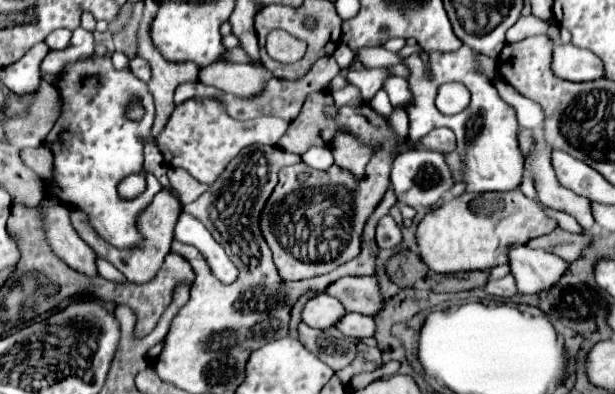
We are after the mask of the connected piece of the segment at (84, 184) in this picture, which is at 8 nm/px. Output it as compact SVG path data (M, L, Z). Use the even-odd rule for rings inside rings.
M96 44L92 56L66 64L54 86L60 102L60 118L54 122L46 138L46 146L54 156L54 172L52 180L46 184L46 196L64 206L82 208L90 226L110 246L118 250L140 246L142 234L136 226L138 216L150 206L162 186L156 176L148 174L146 192L134 200L122 200L116 186L124 176L142 170L144 146L156 144L156 138L150 134L154 122L154 98L148 92L148 84L138 80L130 68L116 70L110 62L110 52L102 44ZM128 94L142 96L146 114L140 122L130 122L124 116Z

